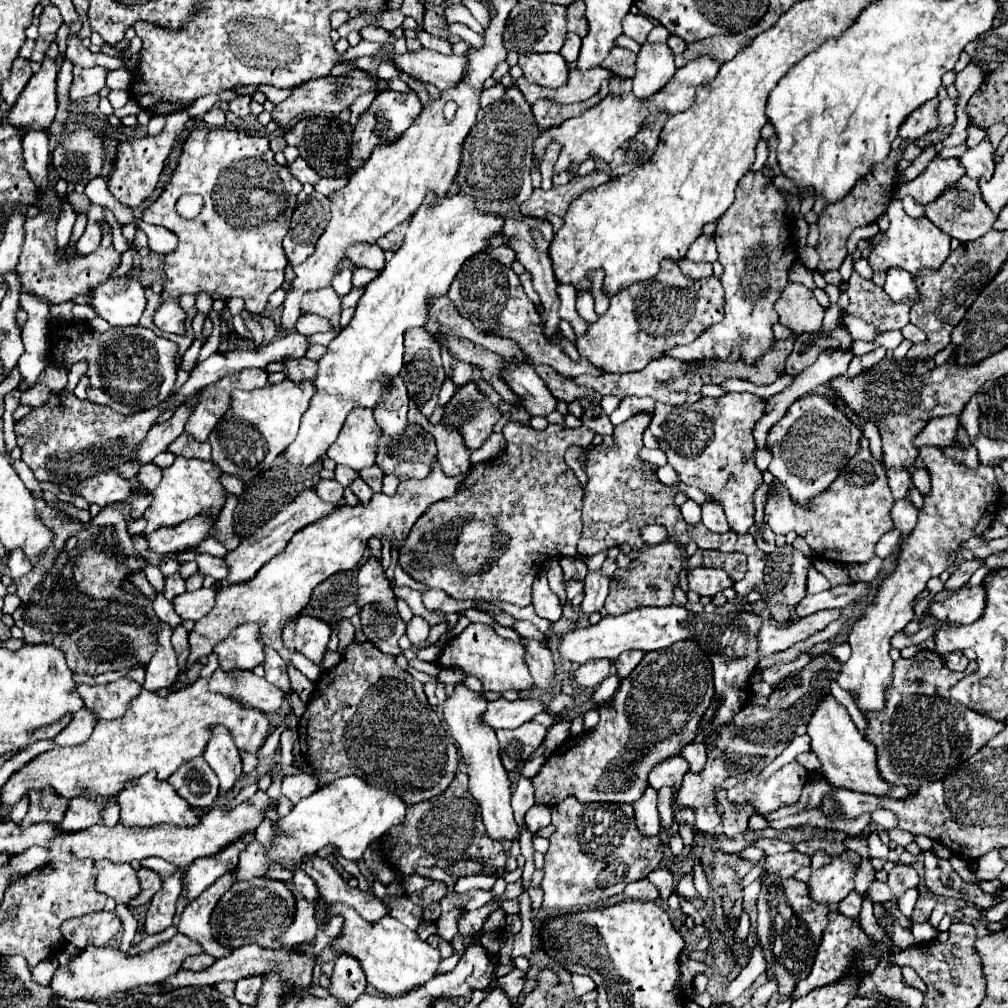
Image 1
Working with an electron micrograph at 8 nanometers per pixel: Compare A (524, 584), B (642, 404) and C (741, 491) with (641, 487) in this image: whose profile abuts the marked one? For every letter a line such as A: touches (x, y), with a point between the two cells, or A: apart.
A: touches (581, 521)
B: touches (632, 416)
C: touches (651, 420)

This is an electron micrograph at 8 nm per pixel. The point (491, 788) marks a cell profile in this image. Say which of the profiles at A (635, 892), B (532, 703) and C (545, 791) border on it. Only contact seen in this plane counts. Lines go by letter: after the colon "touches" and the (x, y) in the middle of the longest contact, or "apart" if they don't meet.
A: apart
B: touches (486, 722)
C: apart

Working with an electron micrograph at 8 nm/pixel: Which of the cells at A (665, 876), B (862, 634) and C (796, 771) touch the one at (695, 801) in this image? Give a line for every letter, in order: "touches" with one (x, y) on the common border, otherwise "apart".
A: apart
B: touches (839, 672)
C: touches (742, 782)

